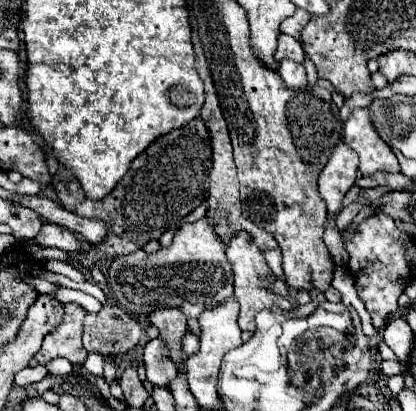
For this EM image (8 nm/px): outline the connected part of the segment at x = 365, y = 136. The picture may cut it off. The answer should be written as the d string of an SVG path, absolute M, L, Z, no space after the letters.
M356 108L344 124L344 142L358 152L360 172L370 176L378 170L398 172L398 160L390 146L380 138L374 128L372 114L368 108Z

